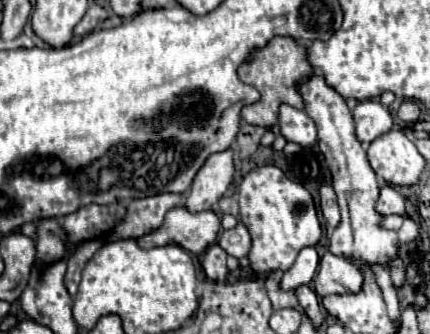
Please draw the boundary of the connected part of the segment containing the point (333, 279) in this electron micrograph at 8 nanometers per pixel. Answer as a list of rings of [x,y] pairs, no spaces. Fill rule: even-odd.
[[[327,252],[315,274],[315,292],[317,296],[329,294],[345,294],[345,292],[359,292],[363,284],[361,272],[347,262],[345,258],[337,258],[335,254]]]

